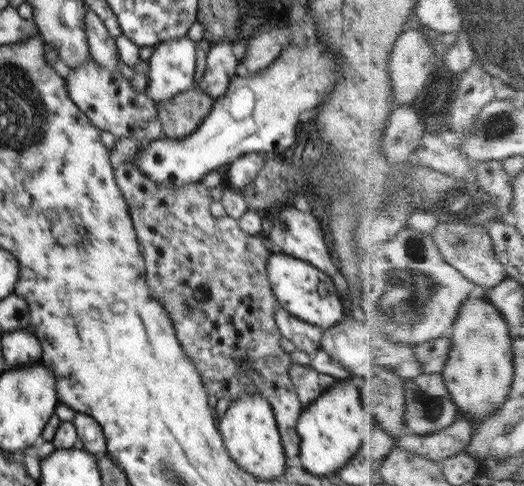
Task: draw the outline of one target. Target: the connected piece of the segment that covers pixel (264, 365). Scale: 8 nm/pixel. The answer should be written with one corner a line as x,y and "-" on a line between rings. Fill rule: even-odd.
126,161
118,168
114,168
115,181
118,189
122,192
124,199
127,201
129,213
133,220
133,226
137,234
139,249
144,257
146,282
150,289
151,296
156,299
168,312
171,318
177,341
180,342
186,356
190,358
196,370
200,373
202,384
206,389
208,396
216,396
218,399
228,398
230,402
238,400
243,394
261,394
268,402
274,412
274,416
280,431
281,443
286,456
299,456
299,442
296,425
299,416
304,410
304,405
298,398
296,387
292,384
289,377
289,366
293,364
289,353
280,347
281,332
279,331
277,322
275,321
275,312
277,311
276,304
278,303
273,295
268,275
266,275
266,266
268,257
271,252
265,248
264,242
257,235
246,234
237,224
235,219
228,216
216,217
211,213
211,198
210,188
202,182
190,183
180,188
168,188
168,186
153,181
148,175
142,174
132,161
-
210,286
216,286
216,290
210,294

